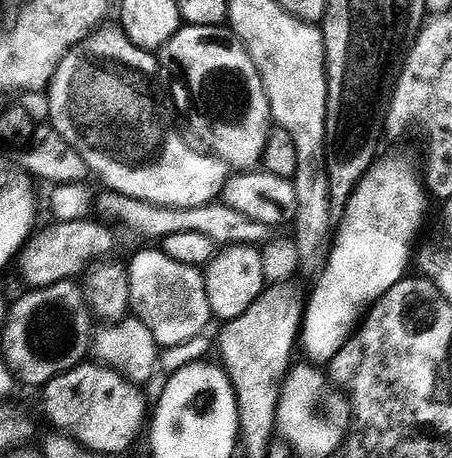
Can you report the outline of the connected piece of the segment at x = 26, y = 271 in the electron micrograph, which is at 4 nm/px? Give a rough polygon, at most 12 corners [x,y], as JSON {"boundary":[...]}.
{"boundary":[[52,221],[17,258],[24,287],[78,279],[111,250],[102,221]]}

